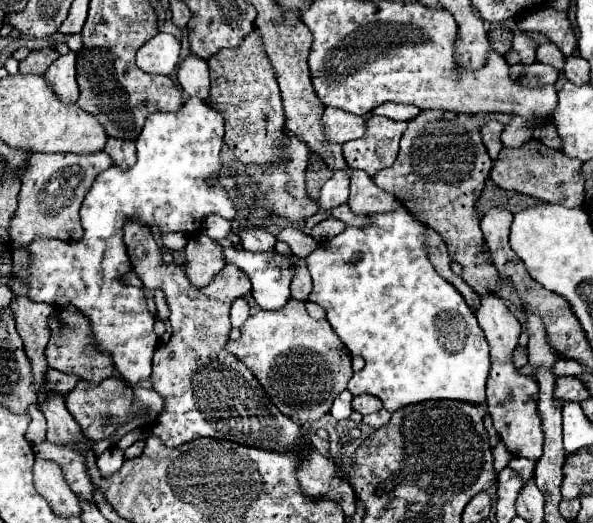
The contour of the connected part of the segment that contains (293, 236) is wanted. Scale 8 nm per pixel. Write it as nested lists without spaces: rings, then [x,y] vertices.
[[[284,227],[278,233],[278,241],[286,241],[292,253],[298,257],[308,257],[310,251],[318,247],[318,243],[310,235],[304,235],[300,229],[294,229],[294,227]]]

